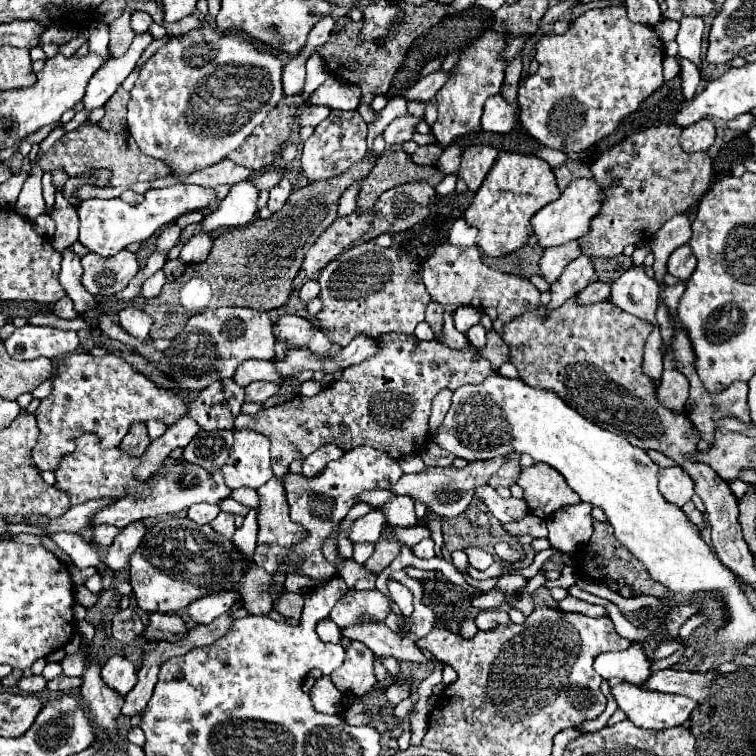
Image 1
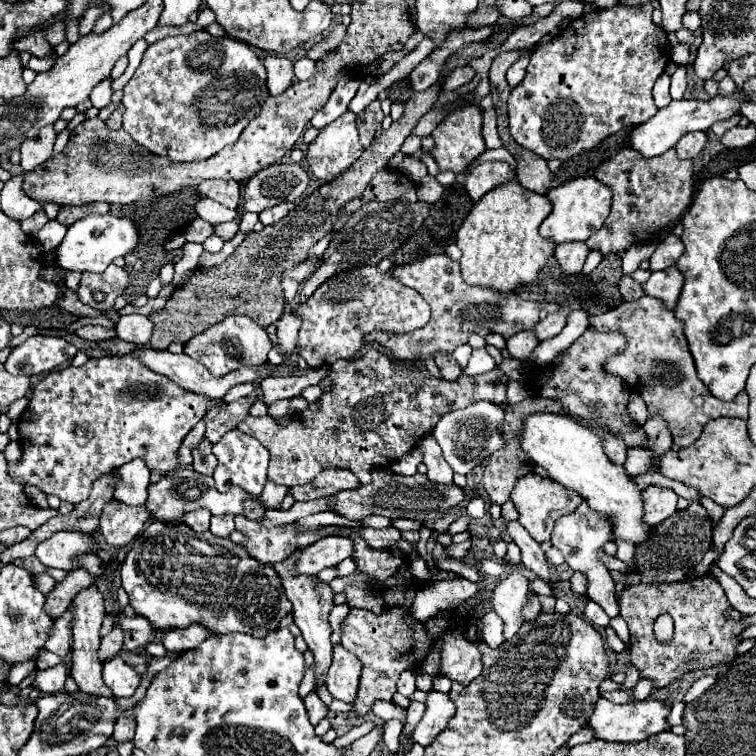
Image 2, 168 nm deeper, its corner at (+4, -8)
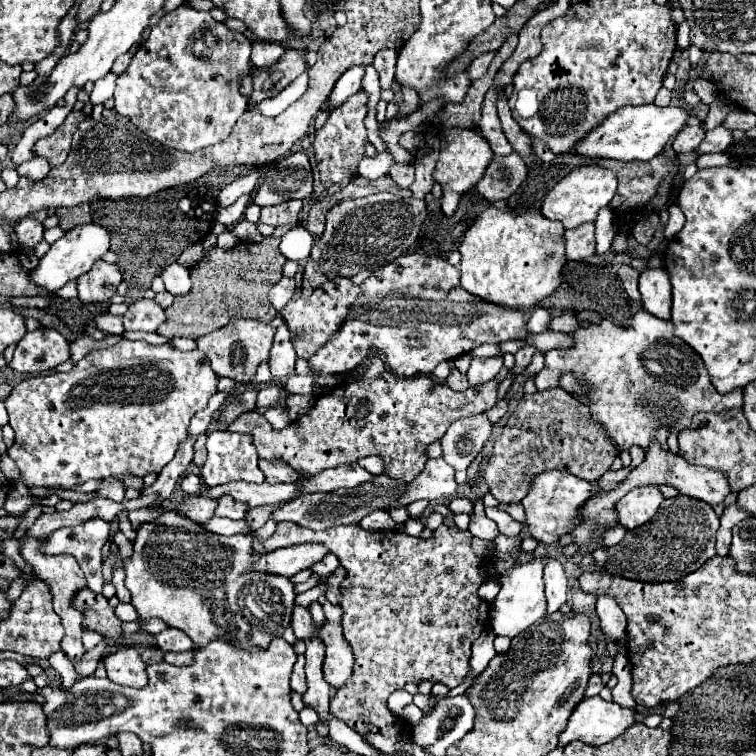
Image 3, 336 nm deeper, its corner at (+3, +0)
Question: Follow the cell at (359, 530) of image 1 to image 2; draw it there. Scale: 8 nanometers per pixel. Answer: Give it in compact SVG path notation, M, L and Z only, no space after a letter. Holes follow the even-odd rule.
M327 536L311 544L297 564L297 574L317 574L323 568L337 566L341 560L353 554L353 540L347 536Z

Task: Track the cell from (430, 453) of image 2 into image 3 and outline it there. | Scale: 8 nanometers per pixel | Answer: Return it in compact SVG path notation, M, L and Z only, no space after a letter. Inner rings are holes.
M430 458L426 462L424 472L410 482L404 492L398 496L396 504L398 506L408 506L414 500L426 498L426 500L444 500L456 494L458 484L454 482L454 468L450 464L446 464L444 458Z

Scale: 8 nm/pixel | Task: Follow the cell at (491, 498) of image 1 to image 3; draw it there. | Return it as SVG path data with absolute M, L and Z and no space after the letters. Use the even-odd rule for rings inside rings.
M544 556L546 560L546 566L544 566L544 582L546 582L546 612L548 614L554 614L562 608L562 604L566 602L568 598L568 586L566 586L566 574L564 574L564 568L560 564L560 560L552 558L552 556Z

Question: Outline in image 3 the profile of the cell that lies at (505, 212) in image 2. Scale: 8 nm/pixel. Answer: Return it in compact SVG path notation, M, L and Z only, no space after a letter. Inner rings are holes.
M490 206L476 218L476 222L464 234L460 254L462 254L460 286L466 292L496 306L506 306L512 310L530 310L538 302L548 298L562 282L560 274L566 264L564 226L544 216L538 216L538 212L534 210L526 210L524 214L514 214L506 206Z

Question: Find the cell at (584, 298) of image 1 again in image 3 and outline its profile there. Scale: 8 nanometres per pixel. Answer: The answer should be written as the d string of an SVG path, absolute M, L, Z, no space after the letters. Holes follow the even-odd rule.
M526 346L526 348L522 348L522 350L518 350L518 352L514 354L514 358L516 358L516 366L514 366L514 370L510 372L510 374L512 374L512 382L516 380L516 376L520 376L520 374L526 370L526 366L530 364L530 360L532 360L534 352L536 352L534 348Z

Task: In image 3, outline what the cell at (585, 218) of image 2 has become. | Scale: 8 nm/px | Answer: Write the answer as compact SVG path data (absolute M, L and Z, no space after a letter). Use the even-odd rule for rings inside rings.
M590 164L572 170L564 176L546 196L542 204L542 214L550 220L558 220L564 228L578 228L584 222L594 222L600 208L604 208L616 194L616 176L608 168Z

